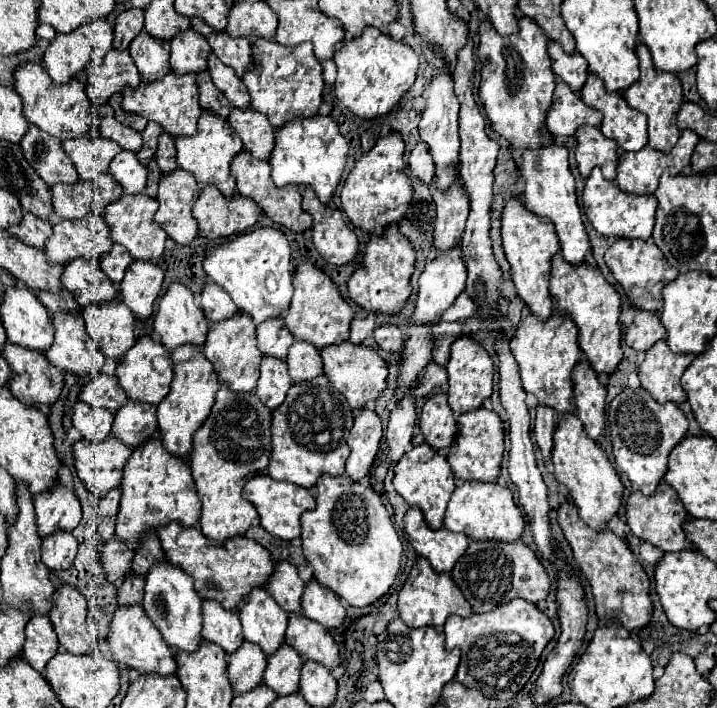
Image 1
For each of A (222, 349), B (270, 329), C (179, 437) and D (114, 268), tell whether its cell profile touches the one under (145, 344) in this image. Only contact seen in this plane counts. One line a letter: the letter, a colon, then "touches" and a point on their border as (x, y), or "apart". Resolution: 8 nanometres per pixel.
A: apart
B: apart
C: touches (171, 379)
D: apart

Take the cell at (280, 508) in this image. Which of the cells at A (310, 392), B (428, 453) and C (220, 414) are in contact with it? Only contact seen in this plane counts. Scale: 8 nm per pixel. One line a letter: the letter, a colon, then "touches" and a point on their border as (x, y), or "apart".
A: touches (287, 481)
B: apart
C: touches (248, 498)

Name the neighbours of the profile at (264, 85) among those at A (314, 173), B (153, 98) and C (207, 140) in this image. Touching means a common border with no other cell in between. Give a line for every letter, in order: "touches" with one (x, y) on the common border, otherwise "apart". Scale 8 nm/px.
A: touches (295, 117)
B: apart
C: apart

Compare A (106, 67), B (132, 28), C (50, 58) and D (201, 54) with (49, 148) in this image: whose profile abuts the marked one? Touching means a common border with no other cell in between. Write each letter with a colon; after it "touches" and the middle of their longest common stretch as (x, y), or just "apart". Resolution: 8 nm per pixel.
A: apart
B: apart
C: apart
D: apart

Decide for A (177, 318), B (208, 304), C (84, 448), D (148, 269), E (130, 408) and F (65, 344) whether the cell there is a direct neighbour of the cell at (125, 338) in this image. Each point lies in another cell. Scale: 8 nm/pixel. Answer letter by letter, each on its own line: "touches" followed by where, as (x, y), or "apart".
A: apart
B: apart
C: apart
D: touches (128, 306)
E: apart
F: touches (90, 336)

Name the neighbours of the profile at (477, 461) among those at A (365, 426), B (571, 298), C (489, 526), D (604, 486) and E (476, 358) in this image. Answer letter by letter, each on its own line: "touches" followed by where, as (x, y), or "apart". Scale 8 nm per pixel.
A: apart
B: apart
C: touches (477, 480)
D: apart
E: touches (468, 411)

